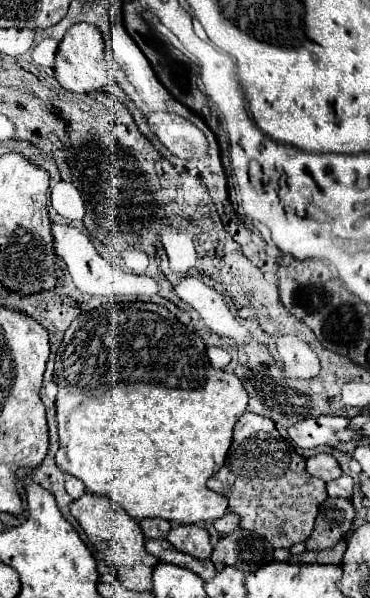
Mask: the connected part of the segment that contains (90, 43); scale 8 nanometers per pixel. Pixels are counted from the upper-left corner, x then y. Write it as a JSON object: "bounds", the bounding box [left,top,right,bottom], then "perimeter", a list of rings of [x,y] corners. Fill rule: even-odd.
{"bounds":[55,23,125,93],"perimeter":[[[77,23],[77,25],[67,29],[65,37],[59,43],[57,55],[55,55],[55,77],[57,77],[57,81],[59,81],[59,85],[63,89],[73,91],[73,93],[93,93],[93,91],[99,91],[99,89],[115,85],[117,78],[122,78],[122,75],[125,75],[125,73],[113,59],[113,53],[107,57],[107,49],[105,49],[103,37],[101,37],[101,33],[99,33],[99,29],[95,25]],[[107,63],[108,72],[113,75],[113,84],[111,85],[109,85],[111,77],[107,73]]]}

